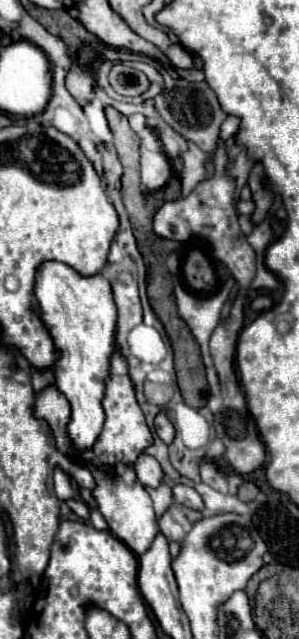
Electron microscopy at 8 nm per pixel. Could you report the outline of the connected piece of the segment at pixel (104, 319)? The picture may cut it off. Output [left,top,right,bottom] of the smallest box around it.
[35,262,117,458]

